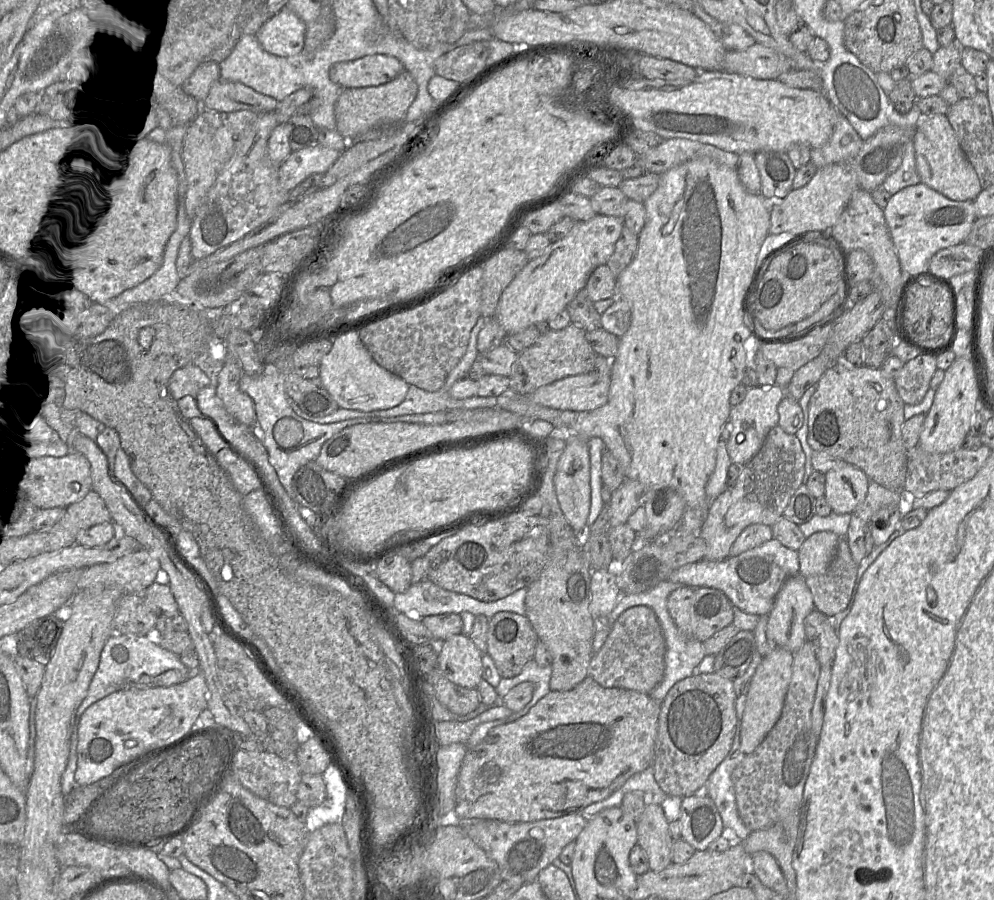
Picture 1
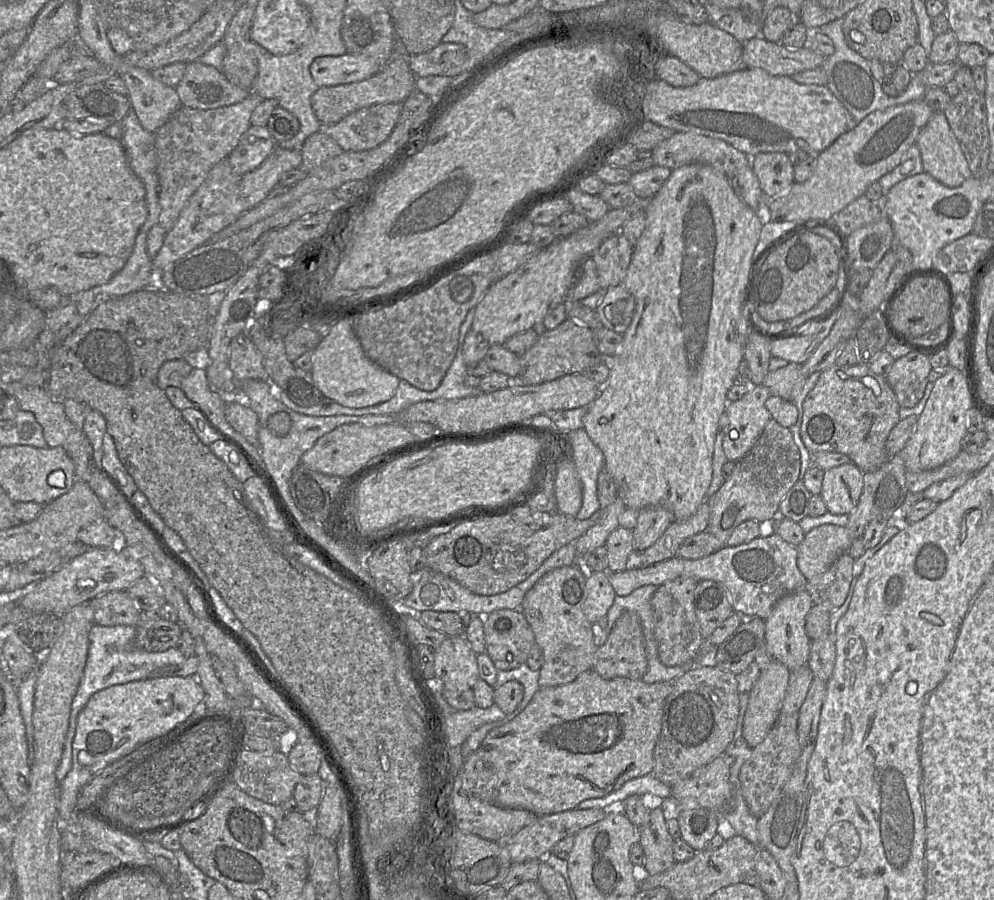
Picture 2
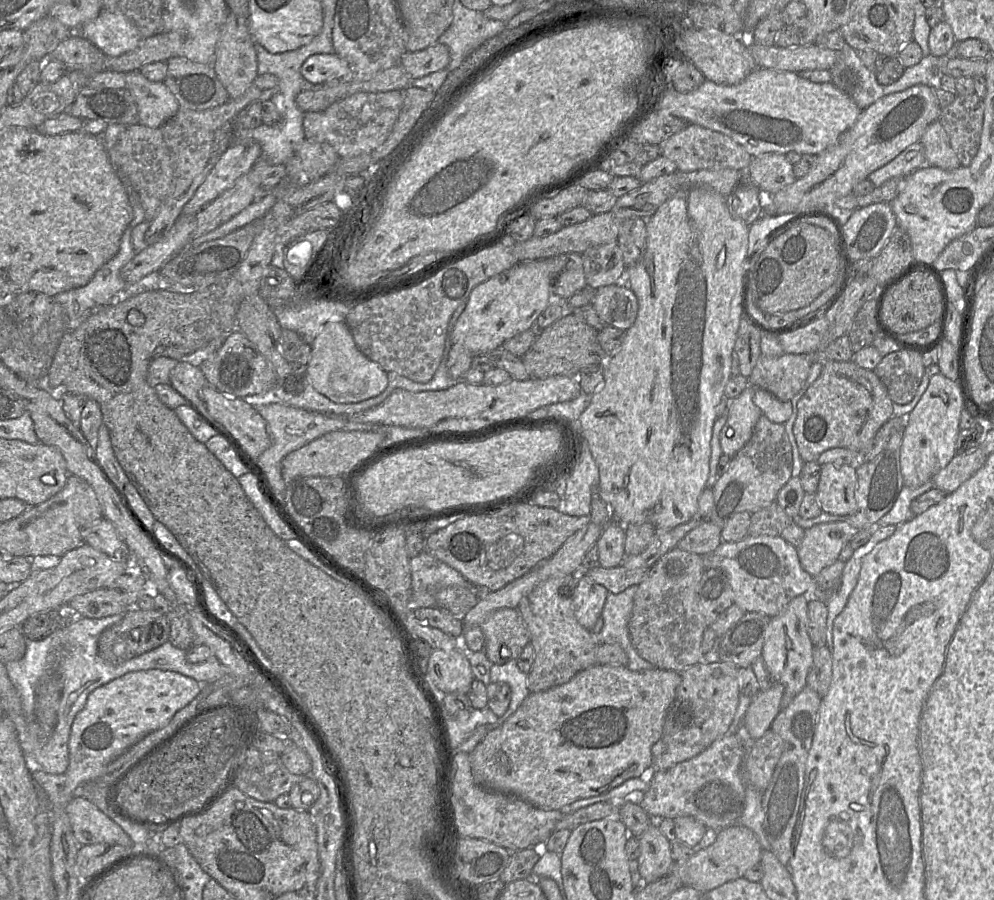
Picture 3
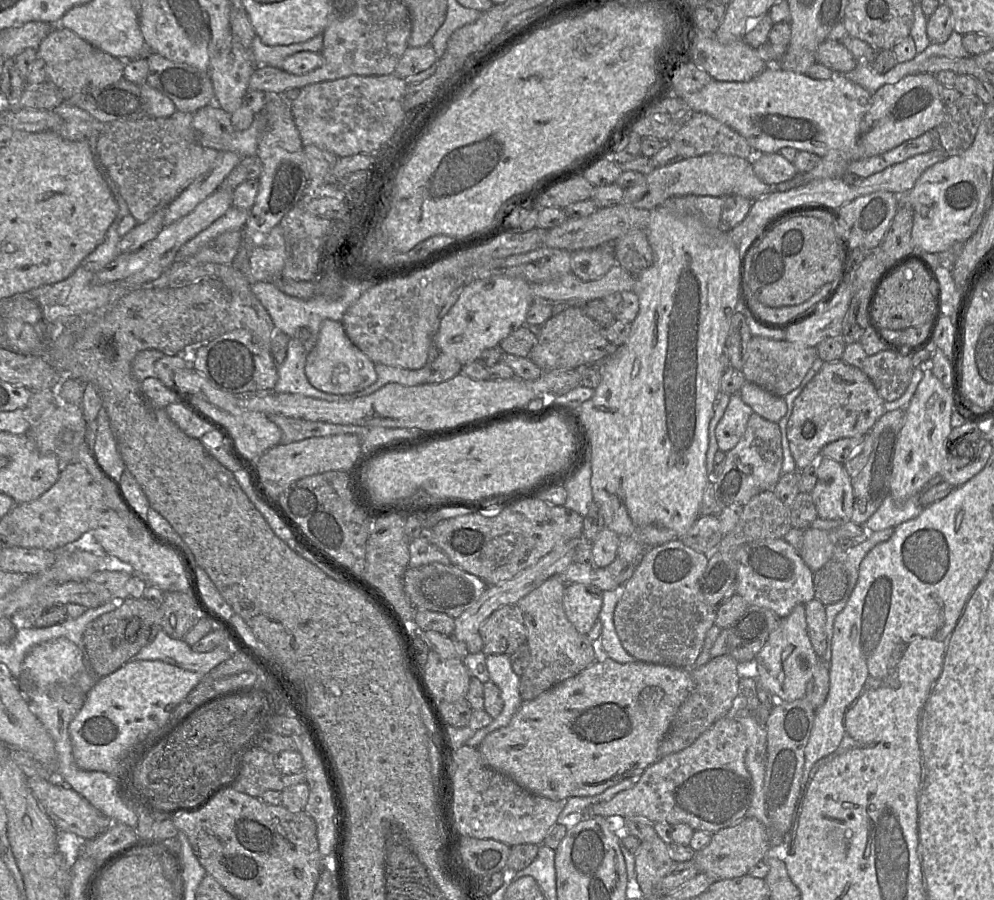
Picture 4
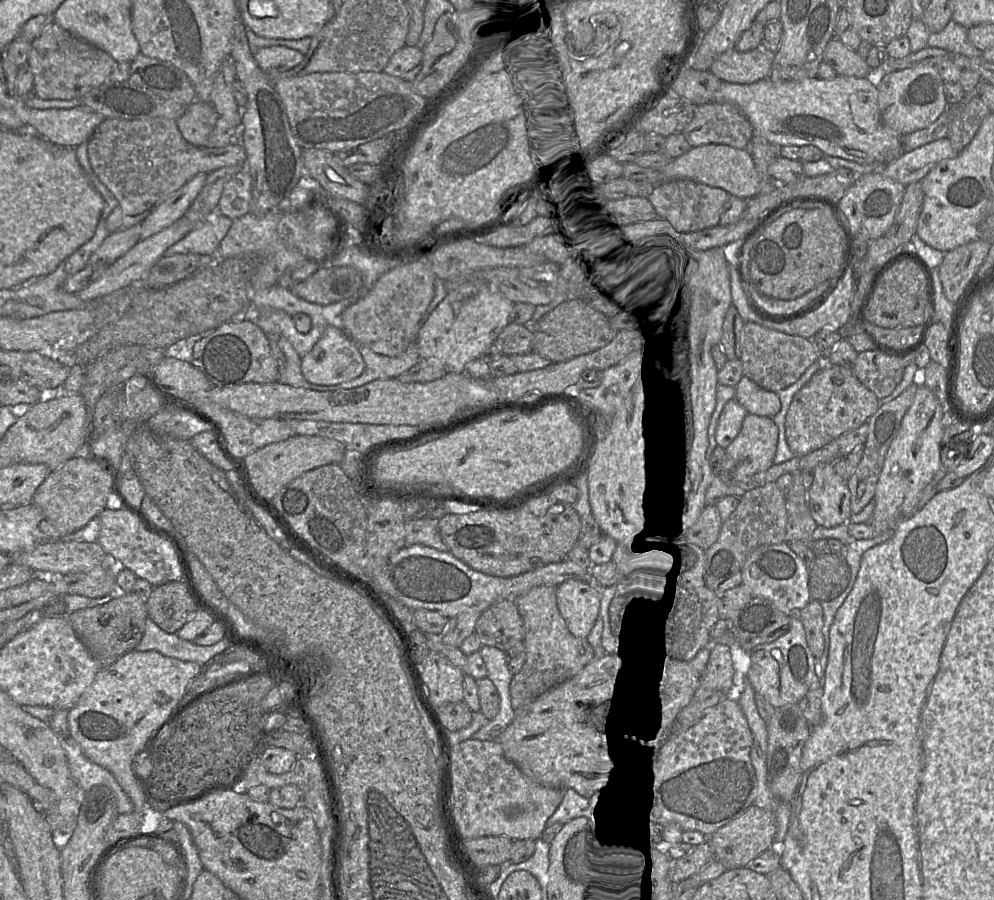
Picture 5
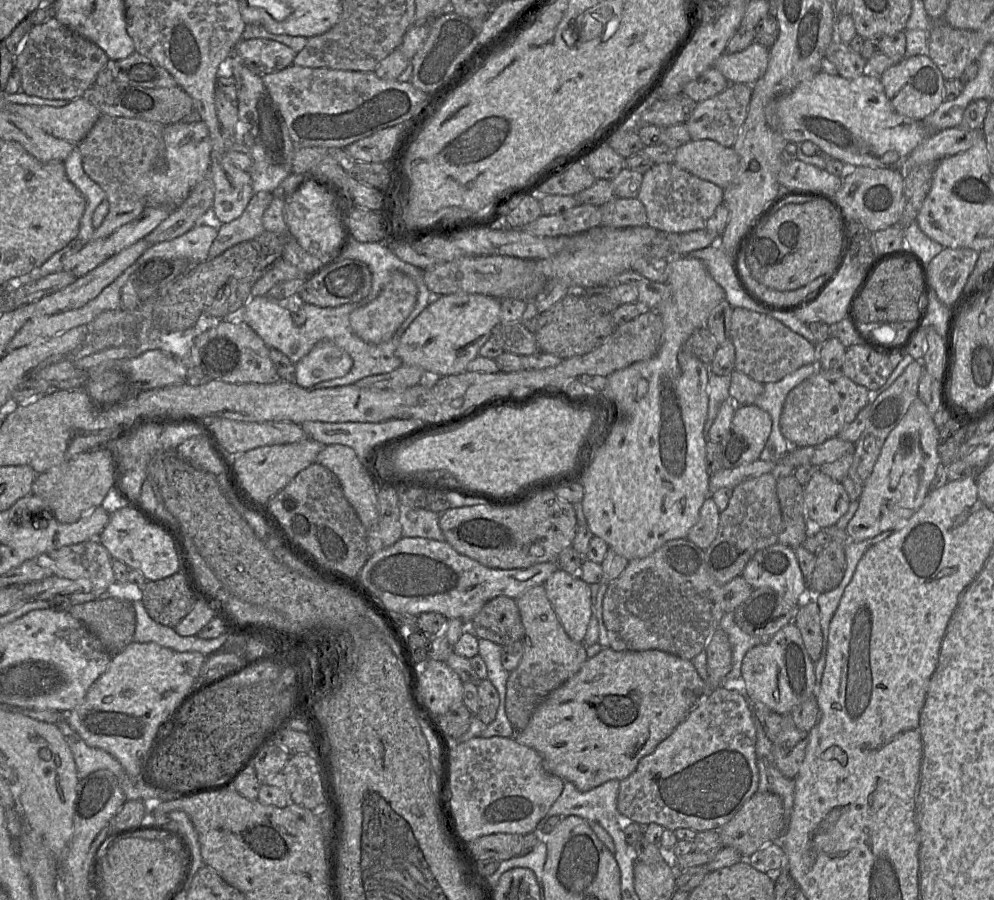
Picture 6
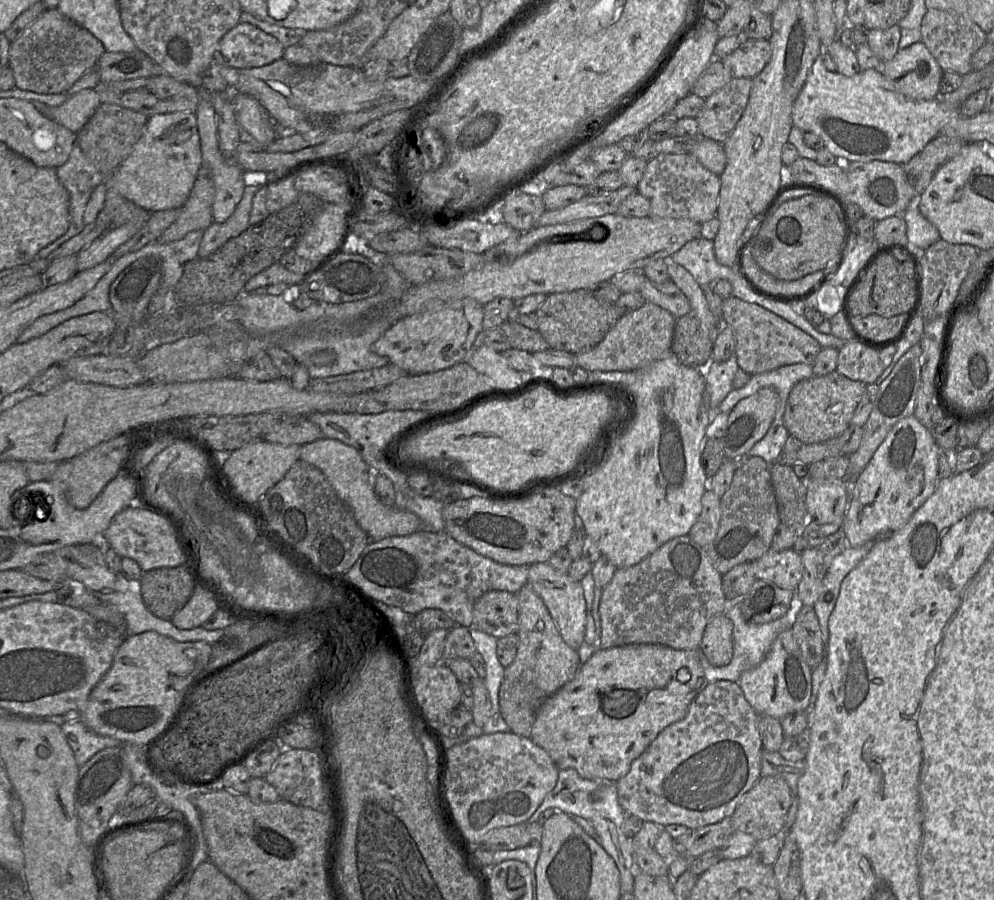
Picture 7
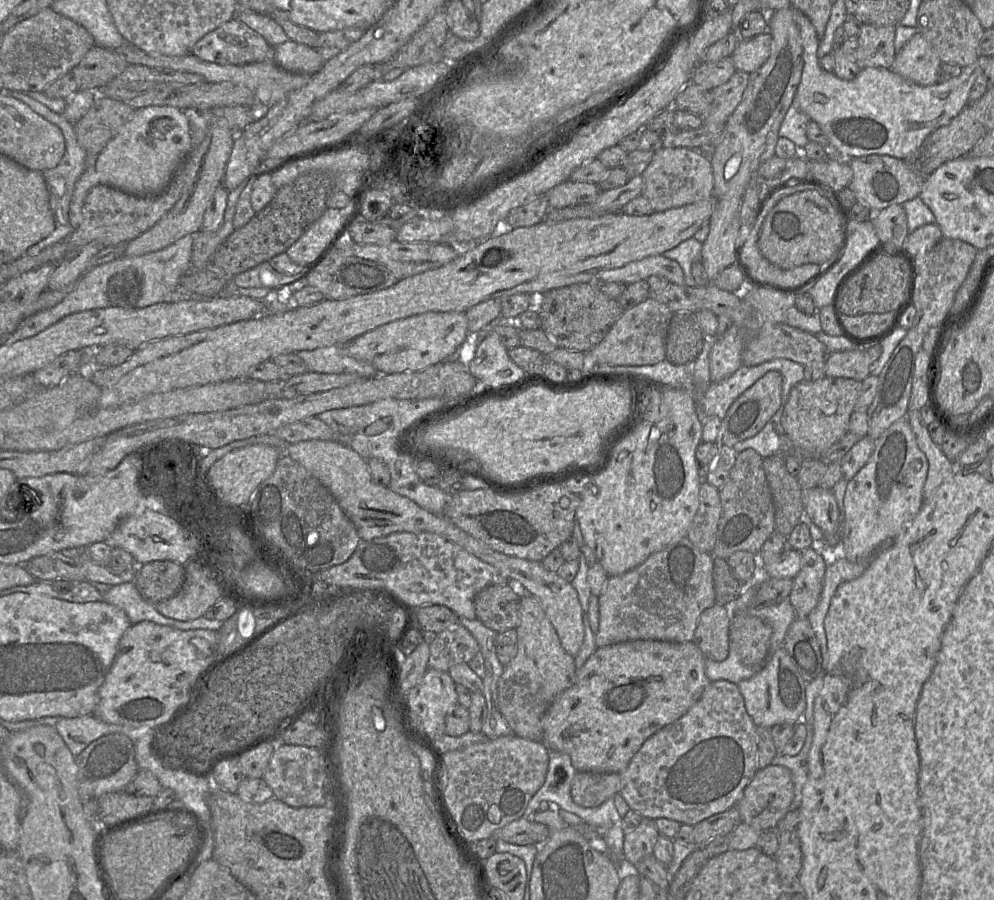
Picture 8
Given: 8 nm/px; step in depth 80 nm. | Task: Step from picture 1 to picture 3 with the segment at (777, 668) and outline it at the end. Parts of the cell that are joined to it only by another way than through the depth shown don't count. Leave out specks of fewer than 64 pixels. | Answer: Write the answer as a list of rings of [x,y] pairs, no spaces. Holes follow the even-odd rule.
[[[772,682],[767,690],[759,690],[752,698],[744,717],[744,726],[753,739],[762,738],[770,729],[781,710],[784,692],[781,683]]]

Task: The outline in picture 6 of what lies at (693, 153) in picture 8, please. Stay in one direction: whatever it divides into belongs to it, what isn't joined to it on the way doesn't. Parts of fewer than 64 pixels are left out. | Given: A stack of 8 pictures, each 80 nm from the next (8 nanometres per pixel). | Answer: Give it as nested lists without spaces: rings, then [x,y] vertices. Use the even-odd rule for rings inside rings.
[[[661,163],[654,164],[643,174],[637,198],[645,206],[647,226],[664,233],[686,233],[705,229],[708,219],[723,203],[723,190],[674,163]]]

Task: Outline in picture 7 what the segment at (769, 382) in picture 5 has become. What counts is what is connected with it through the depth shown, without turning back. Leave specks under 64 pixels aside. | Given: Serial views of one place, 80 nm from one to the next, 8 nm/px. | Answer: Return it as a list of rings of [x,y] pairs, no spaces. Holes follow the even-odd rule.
[[[735,296],[723,299],[722,325],[729,325],[735,336],[737,363],[750,375],[762,374],[790,364],[813,364],[821,344],[792,323],[766,308]]]

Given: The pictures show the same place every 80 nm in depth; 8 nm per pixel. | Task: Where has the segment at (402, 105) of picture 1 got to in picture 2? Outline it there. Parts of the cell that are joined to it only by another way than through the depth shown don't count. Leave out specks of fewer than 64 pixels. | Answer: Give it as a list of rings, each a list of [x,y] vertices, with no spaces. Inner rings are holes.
[[[392,55],[380,72],[359,82],[322,86],[312,95],[312,109],[323,124],[341,121],[347,115],[375,104],[398,103],[403,101],[415,89],[415,74],[411,71],[406,55]]]

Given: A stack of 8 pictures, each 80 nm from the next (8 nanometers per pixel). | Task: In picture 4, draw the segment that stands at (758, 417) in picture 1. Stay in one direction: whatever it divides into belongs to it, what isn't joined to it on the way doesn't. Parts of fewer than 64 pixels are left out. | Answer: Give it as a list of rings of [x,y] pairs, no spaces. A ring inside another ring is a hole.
[[[739,393],[731,395],[729,404],[716,427],[720,450],[727,453],[738,444],[753,413],[752,408],[744,403]]]

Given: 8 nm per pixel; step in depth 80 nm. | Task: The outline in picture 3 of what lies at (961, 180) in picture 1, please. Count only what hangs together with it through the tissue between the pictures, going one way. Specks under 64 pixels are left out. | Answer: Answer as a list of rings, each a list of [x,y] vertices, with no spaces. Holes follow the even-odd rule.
[[[938,120],[927,126],[919,141],[923,145],[927,165],[944,170],[953,170],[961,166],[950,146],[949,137]]]

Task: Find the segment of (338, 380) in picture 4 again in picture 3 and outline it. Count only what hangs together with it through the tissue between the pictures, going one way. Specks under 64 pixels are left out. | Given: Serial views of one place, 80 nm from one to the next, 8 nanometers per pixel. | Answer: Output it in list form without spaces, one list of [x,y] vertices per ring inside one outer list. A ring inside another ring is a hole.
[[[345,322],[326,323],[312,343],[307,378],[312,386],[338,403],[358,403],[381,394],[388,385],[387,371],[364,355]]]

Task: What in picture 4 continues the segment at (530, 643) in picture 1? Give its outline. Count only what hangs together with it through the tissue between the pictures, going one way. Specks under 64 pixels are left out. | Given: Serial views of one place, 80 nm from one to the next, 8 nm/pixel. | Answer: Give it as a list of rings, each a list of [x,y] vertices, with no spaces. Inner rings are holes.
[[[505,605],[494,611],[480,626],[485,655],[512,655],[527,640],[527,629],[516,605]]]

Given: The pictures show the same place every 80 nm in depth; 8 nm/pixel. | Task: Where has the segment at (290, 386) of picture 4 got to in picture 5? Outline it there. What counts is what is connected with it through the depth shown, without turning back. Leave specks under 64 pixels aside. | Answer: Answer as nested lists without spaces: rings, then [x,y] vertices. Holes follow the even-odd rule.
[[[284,337],[279,339],[279,347],[286,357],[285,367],[280,375],[279,382],[291,385],[294,387],[301,387],[313,391],[337,391],[338,387],[316,385],[309,383],[302,374],[301,362],[302,358],[296,352],[292,344]]]

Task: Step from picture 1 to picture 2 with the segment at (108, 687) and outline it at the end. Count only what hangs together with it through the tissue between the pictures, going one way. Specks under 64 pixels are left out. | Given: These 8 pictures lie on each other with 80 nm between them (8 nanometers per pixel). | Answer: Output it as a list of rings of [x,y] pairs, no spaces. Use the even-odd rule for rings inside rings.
[[[95,624],[91,628],[88,658],[79,688],[72,701],[63,753],[56,770],[56,777],[59,782],[65,778],[72,767],[72,743],[76,732],[78,715],[94,693],[113,685],[153,678],[158,674],[159,669],[167,666],[178,666],[185,662],[186,658],[175,647],[164,652],[147,652],[135,648],[135,634],[135,626],[103,626]]]

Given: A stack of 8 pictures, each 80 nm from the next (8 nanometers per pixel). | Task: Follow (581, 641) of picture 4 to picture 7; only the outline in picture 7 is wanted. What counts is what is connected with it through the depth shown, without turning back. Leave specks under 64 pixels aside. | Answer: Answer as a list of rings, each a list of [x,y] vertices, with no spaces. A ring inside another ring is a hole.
[[[525,585],[517,597],[519,646],[513,663],[505,668],[499,689],[499,707],[512,733],[530,737],[539,707],[576,675],[581,662],[578,651],[564,642],[546,605],[534,589]]]

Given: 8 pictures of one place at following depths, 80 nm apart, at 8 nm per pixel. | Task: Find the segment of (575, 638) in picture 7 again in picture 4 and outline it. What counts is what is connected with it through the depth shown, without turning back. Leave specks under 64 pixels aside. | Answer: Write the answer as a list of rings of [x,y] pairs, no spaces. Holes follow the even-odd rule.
[[[566,584],[563,606],[568,620],[583,635],[588,635],[599,618],[603,591],[596,586]]]

